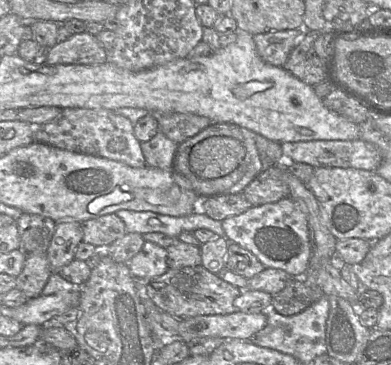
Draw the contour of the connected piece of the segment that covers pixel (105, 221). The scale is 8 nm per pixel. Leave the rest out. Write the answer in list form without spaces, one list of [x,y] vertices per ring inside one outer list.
[[[107,214],[82,223],[83,241],[104,249],[126,233],[124,222],[117,214]]]

